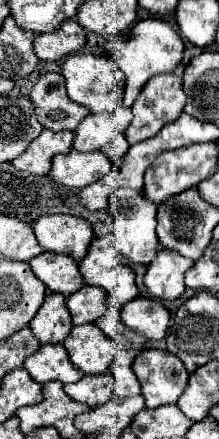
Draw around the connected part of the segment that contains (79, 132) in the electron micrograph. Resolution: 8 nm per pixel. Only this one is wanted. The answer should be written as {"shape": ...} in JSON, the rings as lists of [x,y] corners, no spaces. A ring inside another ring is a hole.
{"shape":[[[90,113],[88,117],[84,117],[76,129],[76,139],[74,139],[74,149],[76,151],[96,151],[104,147],[104,153],[116,155],[118,161],[114,165],[118,165],[122,161],[122,157],[128,151],[128,141],[124,137],[124,133],[118,133],[116,121],[110,113]],[[126,145],[126,147],[124,147]],[[124,149],[124,153],[120,153]],[[118,151],[118,153],[116,153]]]}

